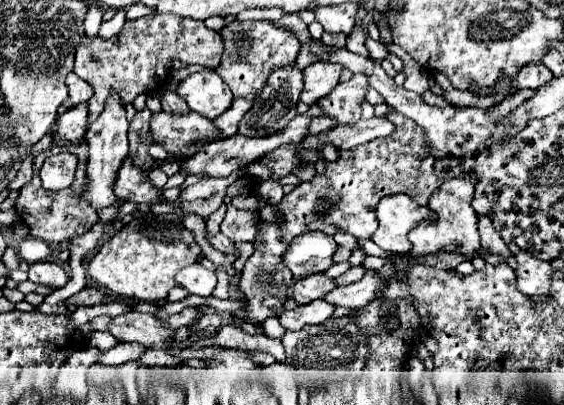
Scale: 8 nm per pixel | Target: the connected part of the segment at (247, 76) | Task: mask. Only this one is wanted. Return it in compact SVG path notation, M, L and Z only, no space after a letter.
M234 19L232 23L224 25L220 35L224 41L224 53L222 53L220 65L216 67L216 73L232 89L234 101L232 101L232 107L226 113L222 113L222 117L214 119L214 125L220 129L220 135L230 137L230 135L236 135L240 119L246 115L246 111L252 107L258 93L264 89L270 73L274 69L294 65L302 45L290 29L276 27L272 21L236 21Z

